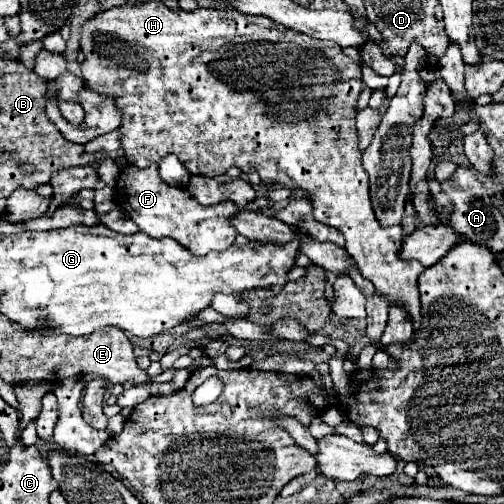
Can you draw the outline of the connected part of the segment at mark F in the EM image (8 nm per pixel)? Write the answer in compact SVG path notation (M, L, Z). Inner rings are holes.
M150 164L148 168L124 166L116 182L116 196L120 208L140 226L140 230L148 236L166 236L178 240L192 254L208 254L212 250L228 250L238 236L232 220L238 214L238 206L232 200L202 206L194 196L186 192L186 188L170 186L162 178L158 178L158 164Z

